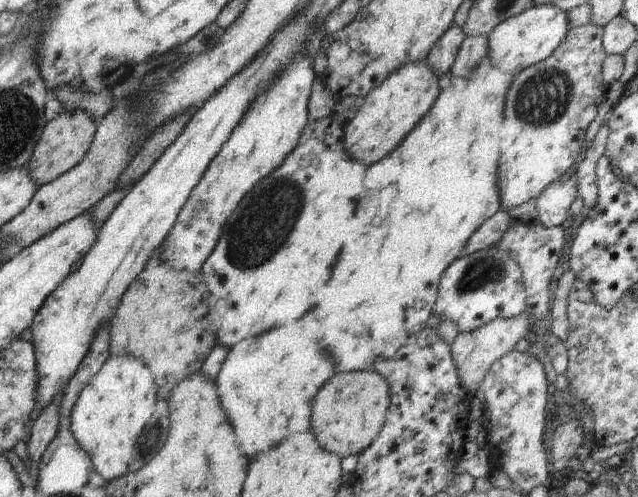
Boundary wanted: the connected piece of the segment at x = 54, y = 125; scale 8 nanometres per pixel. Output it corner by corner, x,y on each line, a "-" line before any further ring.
85,111
62,112
47,122
32,157
28,160
27,170
34,183
40,187
59,178
60,175
78,165
89,151
97,129
97,122

